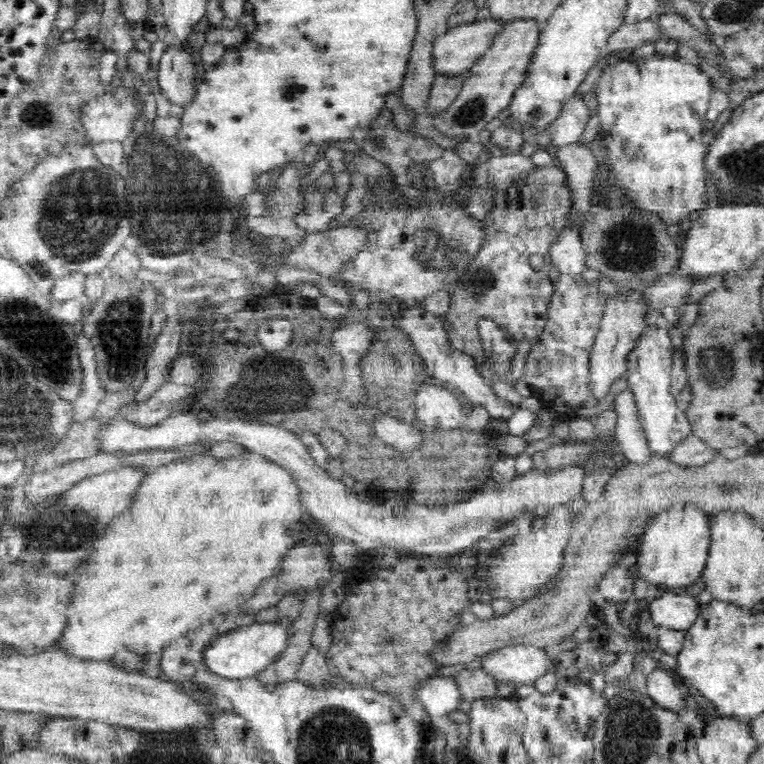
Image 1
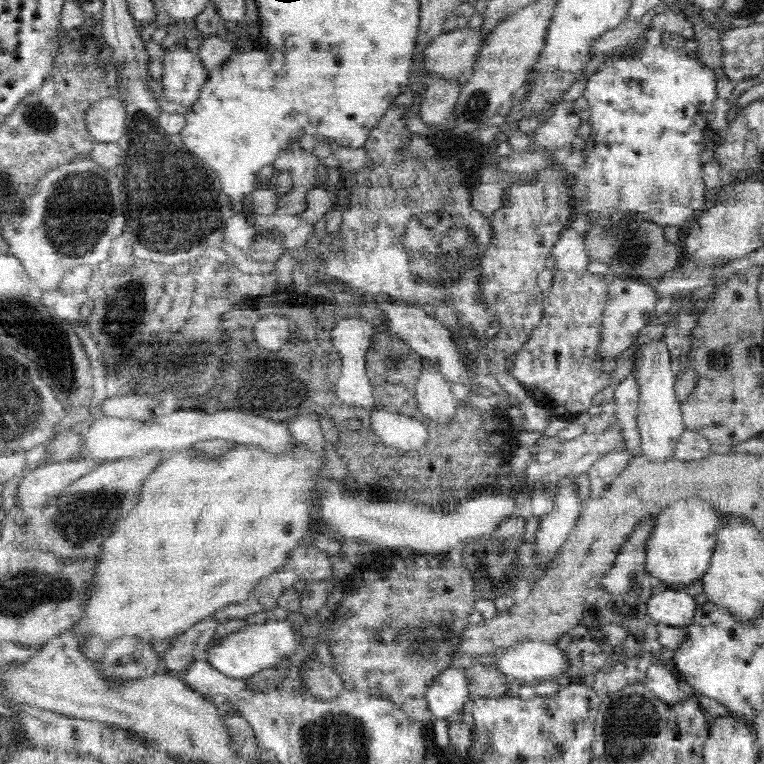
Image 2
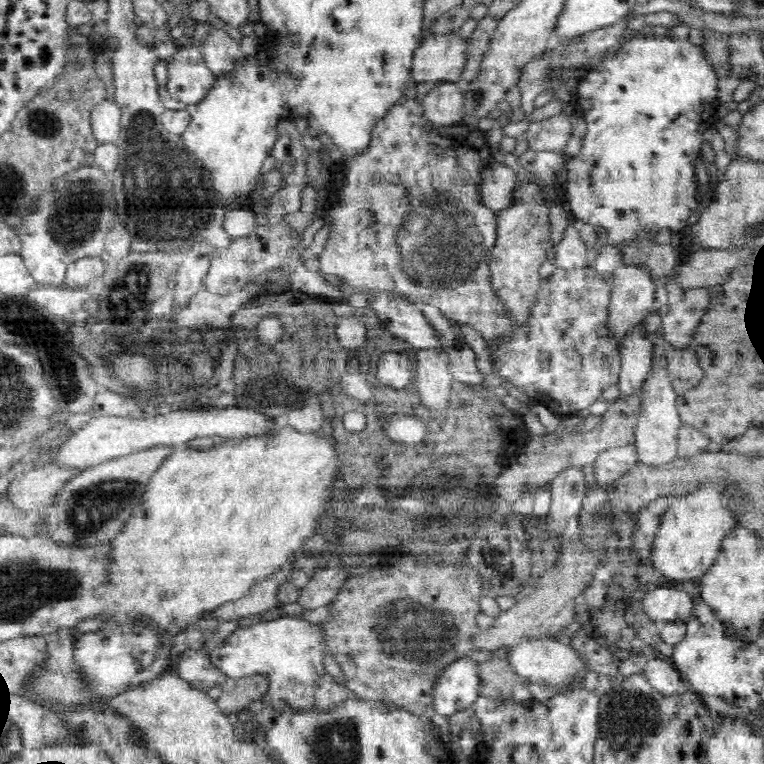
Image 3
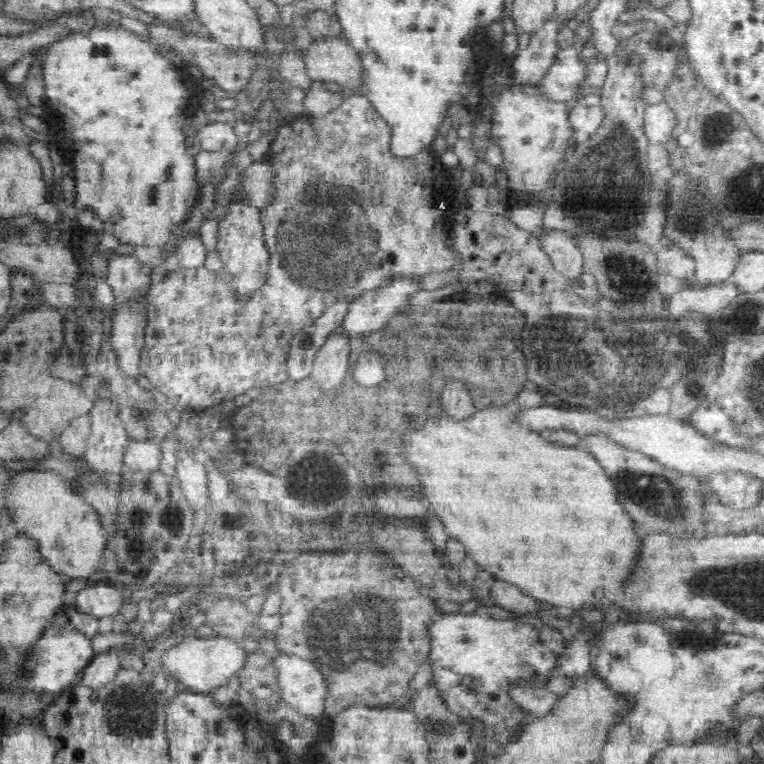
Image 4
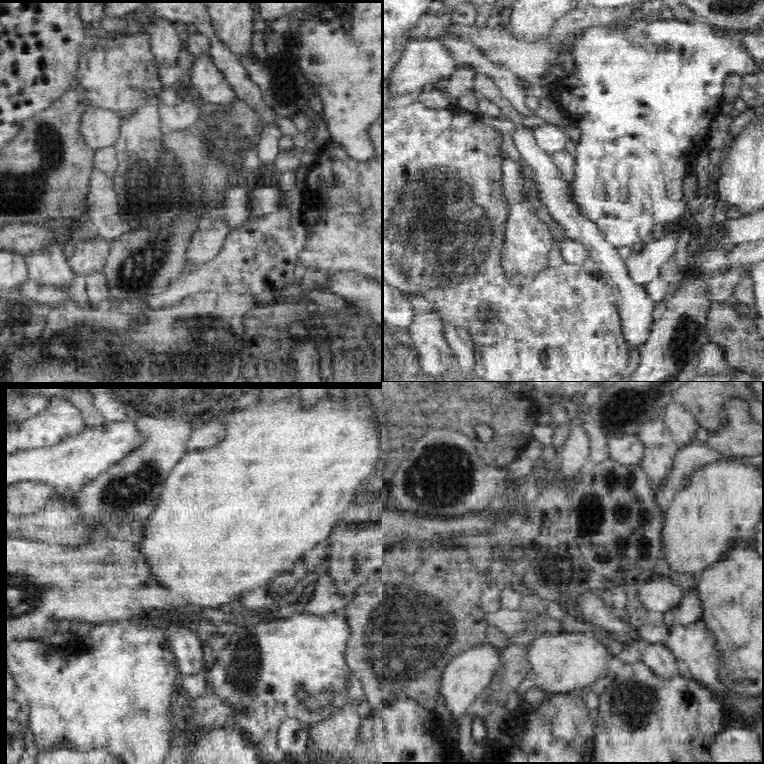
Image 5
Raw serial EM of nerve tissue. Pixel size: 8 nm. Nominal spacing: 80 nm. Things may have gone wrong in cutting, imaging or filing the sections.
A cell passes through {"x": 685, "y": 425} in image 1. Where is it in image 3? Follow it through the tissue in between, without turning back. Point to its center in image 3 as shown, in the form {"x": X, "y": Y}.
{"x": 656, "y": 436}

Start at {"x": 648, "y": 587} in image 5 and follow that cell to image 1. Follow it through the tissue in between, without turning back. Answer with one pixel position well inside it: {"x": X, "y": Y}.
{"x": 675, "y": 610}

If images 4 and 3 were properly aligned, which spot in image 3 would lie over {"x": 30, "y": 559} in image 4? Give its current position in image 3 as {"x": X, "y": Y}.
{"x": 733, "y": 559}

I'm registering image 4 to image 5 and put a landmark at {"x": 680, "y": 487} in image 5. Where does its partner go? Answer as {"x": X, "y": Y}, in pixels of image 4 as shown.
{"x": 81, "y": 490}

